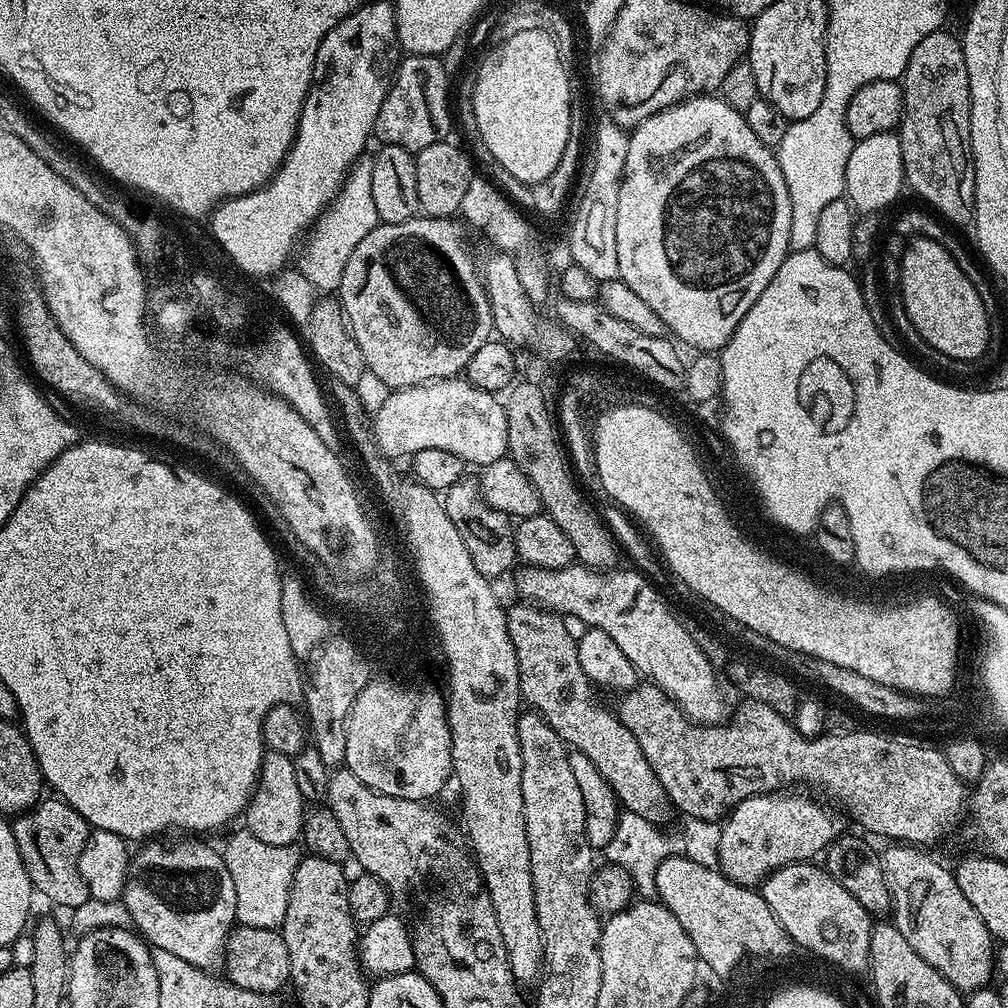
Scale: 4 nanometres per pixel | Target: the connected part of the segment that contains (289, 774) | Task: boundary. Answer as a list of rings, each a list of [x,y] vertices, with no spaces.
[[[268,752],[260,767],[260,782],[256,793],[252,795],[246,809],[246,828],[261,842],[271,846],[296,844],[304,830],[305,789],[298,786],[298,777],[294,775],[294,759],[286,754]]]

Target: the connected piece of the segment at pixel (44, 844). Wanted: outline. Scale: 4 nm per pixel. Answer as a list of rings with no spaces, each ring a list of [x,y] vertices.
[[[59,798],[51,799],[41,799],[27,812],[19,813],[11,821],[12,833],[33,889],[39,895],[41,892],[50,903],[73,910],[89,898],[86,882],[79,873],[79,858],[86,846],[90,826],[78,810]]]

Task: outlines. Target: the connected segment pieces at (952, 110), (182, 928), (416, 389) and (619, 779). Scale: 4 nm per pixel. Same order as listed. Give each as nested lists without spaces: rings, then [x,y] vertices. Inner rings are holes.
[[[946,31],[926,35],[910,55],[902,77],[904,117],[898,135],[907,187],[933,204],[949,225],[971,225],[976,207],[970,150],[970,78],[966,78],[963,43]]]
[[[180,838],[173,848],[167,848],[166,845],[160,844],[164,842],[148,842],[140,848],[131,853],[128,861],[128,876],[124,886],[124,892],[122,895],[122,903],[128,911],[129,921],[134,925],[135,931],[139,933],[141,937],[153,949],[161,948],[166,950],[167,953],[176,954],[179,958],[183,958],[185,962],[188,962],[190,966],[196,966],[201,968],[202,971],[212,974],[215,973],[215,968],[225,963],[226,956],[226,945],[228,942],[228,934],[232,931],[234,925],[237,923],[235,916],[235,892],[233,879],[230,878],[230,872],[226,868],[226,862],[223,860],[221,853],[215,848],[212,849],[208,844],[199,844],[199,839],[196,838]]]
[[[453,378],[450,380],[432,380],[429,384],[419,384],[418,386],[412,386],[410,388],[401,388],[388,394],[388,397],[384,400],[384,405],[381,406],[377,412],[374,412],[374,419],[371,421],[371,433],[375,436],[375,445],[380,449],[382,455],[389,458],[397,458],[396,456],[405,456],[405,458],[411,458],[416,453],[422,450],[446,450],[450,454],[454,454],[458,458],[462,458],[465,465],[483,466],[486,464],[493,464],[499,460],[505,459],[508,456],[508,418],[505,412],[505,405],[501,403],[495,395],[486,390],[482,390],[478,386],[474,386],[466,378]]]
[[[516,602],[507,613],[510,642],[514,642],[514,654],[518,658],[523,703],[539,712],[569,749],[581,751],[594,762],[598,773],[616,793],[624,812],[641,815],[657,826],[664,825],[674,813],[674,805],[650,762],[646,762],[638,738],[634,738],[613,709],[611,712],[596,701],[594,685],[586,678],[582,662],[578,662],[577,640],[570,638],[563,619],[527,602]]]

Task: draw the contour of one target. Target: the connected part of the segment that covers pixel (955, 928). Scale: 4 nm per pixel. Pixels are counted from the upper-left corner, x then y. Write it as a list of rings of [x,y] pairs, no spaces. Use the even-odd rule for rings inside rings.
[[[892,842],[887,845],[889,848],[885,852],[879,853],[882,874],[886,878],[886,886],[890,890],[892,899],[892,911],[890,913],[891,923],[896,925],[897,930],[942,974],[942,978],[949,980],[955,988],[962,994],[976,992],[979,988],[989,987],[993,983],[994,973],[996,971],[996,948],[994,947],[994,937],[978,918],[978,910],[970,906],[970,901],[962,890],[958,890],[953,869],[951,867],[943,868],[932,856],[927,856],[927,851],[919,847],[903,842]]]

